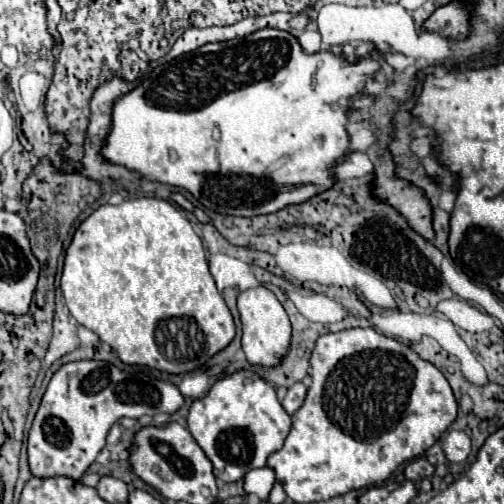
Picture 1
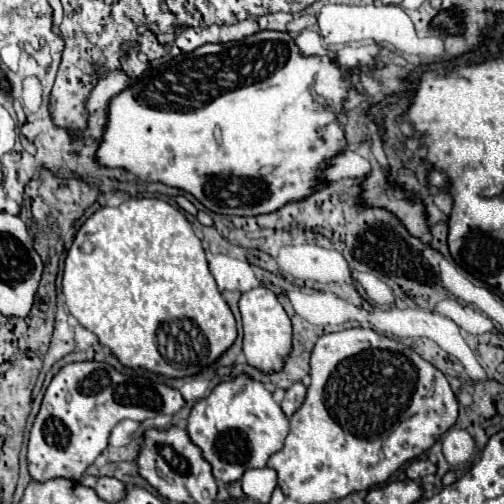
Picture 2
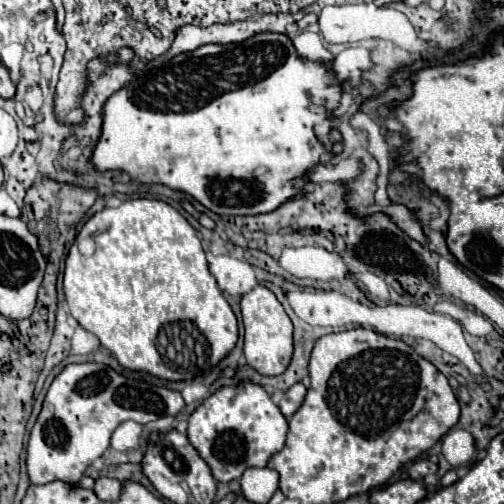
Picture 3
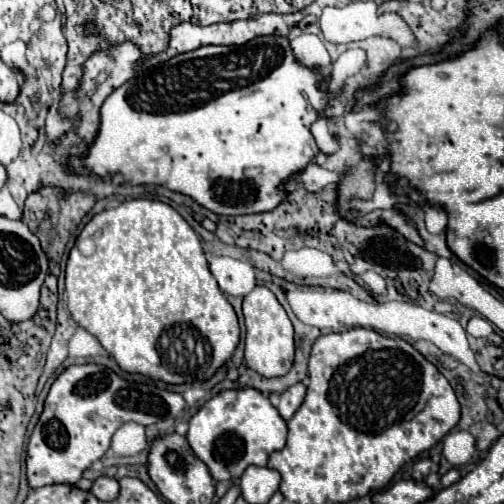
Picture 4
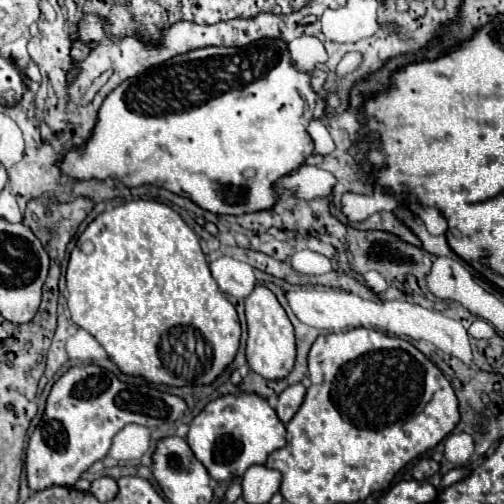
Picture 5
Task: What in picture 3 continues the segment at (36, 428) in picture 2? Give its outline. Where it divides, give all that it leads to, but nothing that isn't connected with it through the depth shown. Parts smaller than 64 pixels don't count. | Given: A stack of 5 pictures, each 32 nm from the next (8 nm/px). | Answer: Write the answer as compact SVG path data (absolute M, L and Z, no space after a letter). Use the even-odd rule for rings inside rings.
M68 364L50 384L42 412L28 440L30 484L64 480L78 484L84 470L110 448L112 432L126 420L148 424L160 416L176 416L184 408L180 392L160 386L148 374L132 374L132 380L106 364Z

